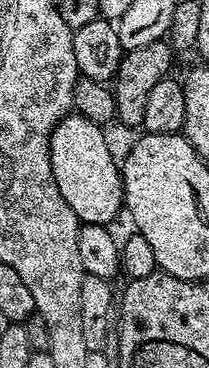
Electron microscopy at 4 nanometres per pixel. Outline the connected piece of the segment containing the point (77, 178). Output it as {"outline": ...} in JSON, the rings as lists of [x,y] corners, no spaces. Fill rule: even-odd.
{"outline":[[[73,112],[56,125],[50,138],[50,164],[54,172],[54,184],[62,192],[62,200],[70,204],[74,216],[81,223],[99,226],[112,224],[124,206],[124,180],[118,161],[106,148],[106,136],[102,126],[92,123],[86,116]]]}

